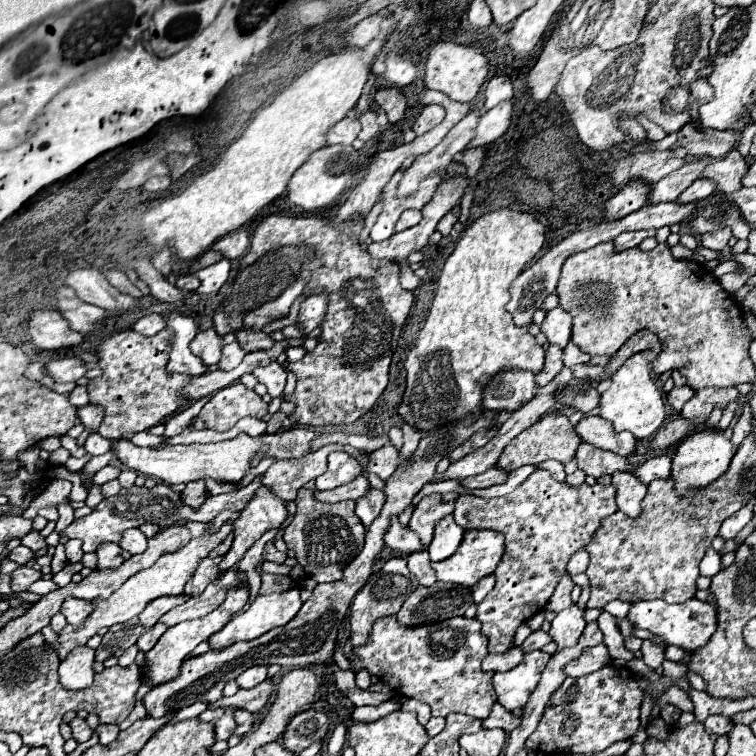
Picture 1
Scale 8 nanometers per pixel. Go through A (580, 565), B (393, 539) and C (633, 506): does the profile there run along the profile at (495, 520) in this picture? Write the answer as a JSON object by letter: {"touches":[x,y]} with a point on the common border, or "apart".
{"A":{"touches":[571,556]},"B":"apart","C":{"touches":[614,496]}}

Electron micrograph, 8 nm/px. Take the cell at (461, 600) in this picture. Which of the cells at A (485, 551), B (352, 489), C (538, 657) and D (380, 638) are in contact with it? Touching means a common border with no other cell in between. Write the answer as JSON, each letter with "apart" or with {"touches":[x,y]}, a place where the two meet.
{"A":{"touches":[454,582]},"B":"apart","C":"apart","D":{"touches":[427,623]}}

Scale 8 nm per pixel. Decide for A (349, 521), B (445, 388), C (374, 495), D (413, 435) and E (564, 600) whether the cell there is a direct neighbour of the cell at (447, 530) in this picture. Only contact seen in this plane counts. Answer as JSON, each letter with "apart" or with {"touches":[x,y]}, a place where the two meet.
{"A":"apart","B":"apart","C":"apart","D":"apart","E":"apart"}

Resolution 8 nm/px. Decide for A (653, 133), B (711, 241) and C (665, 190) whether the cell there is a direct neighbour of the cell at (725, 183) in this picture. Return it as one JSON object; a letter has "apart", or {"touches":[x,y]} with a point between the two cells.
{"A":"apart","B":"apart","C":{"touches":[704,168]}}

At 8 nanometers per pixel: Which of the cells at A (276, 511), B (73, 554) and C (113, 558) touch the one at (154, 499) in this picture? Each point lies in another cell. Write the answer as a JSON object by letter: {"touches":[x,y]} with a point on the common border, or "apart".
{"A":{"touches":[251,499]},"B":{"touches":[80,543]},"C":{"touches":[106,542]}}

